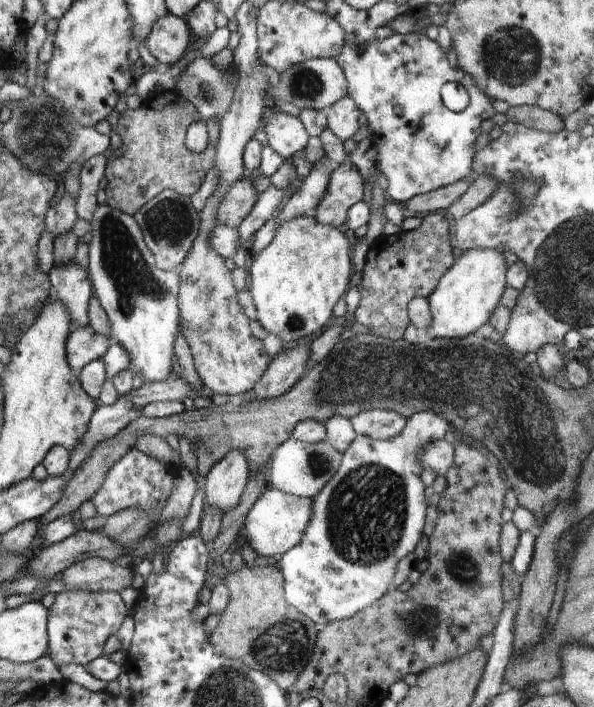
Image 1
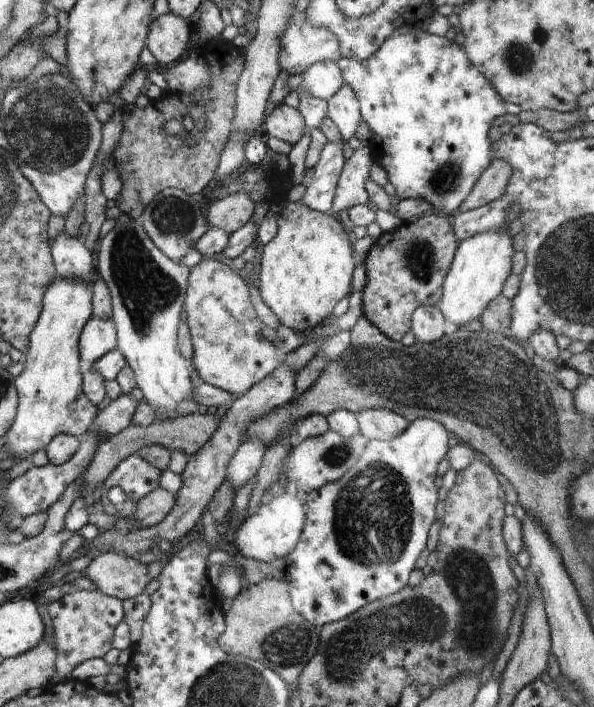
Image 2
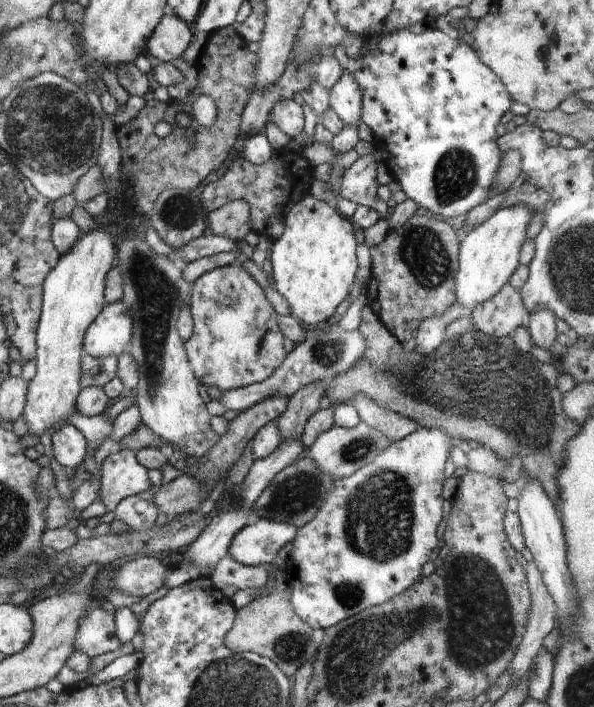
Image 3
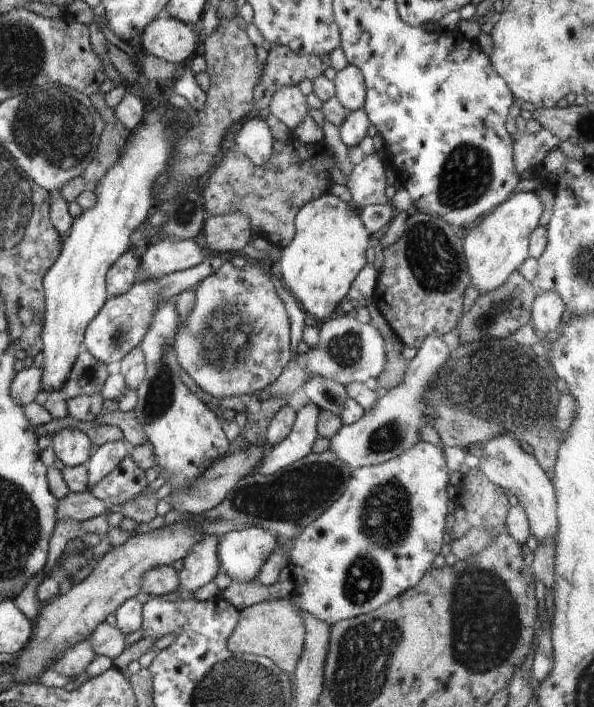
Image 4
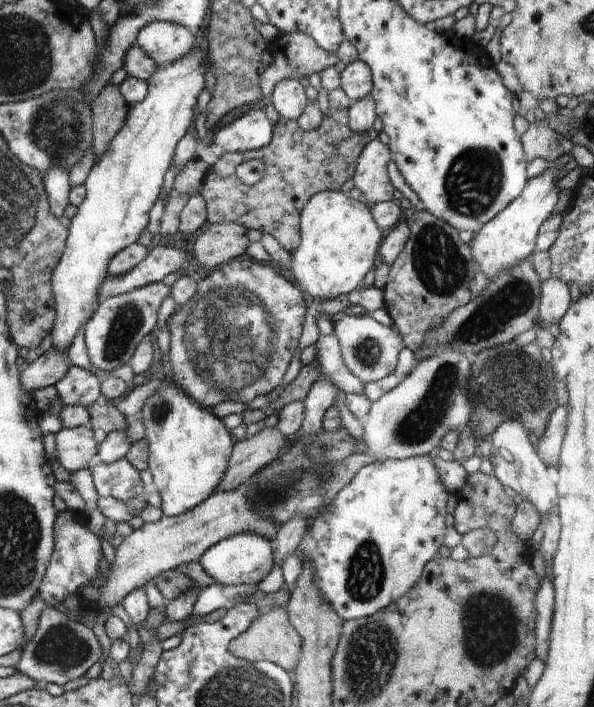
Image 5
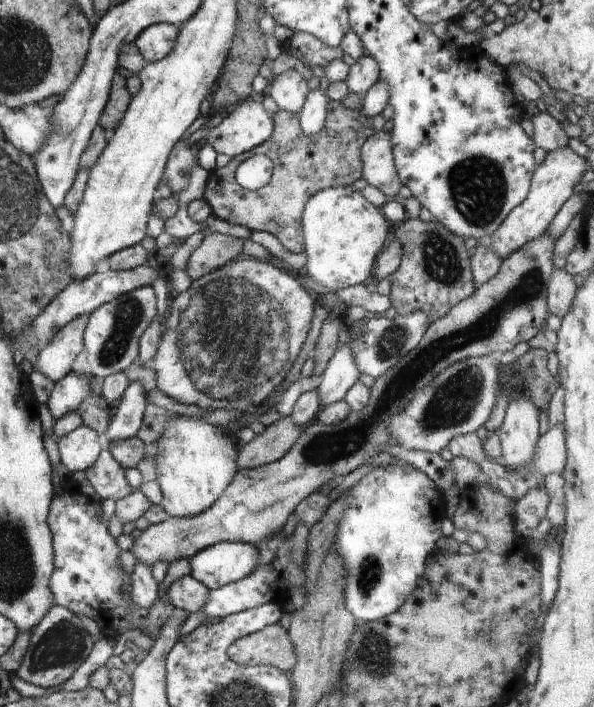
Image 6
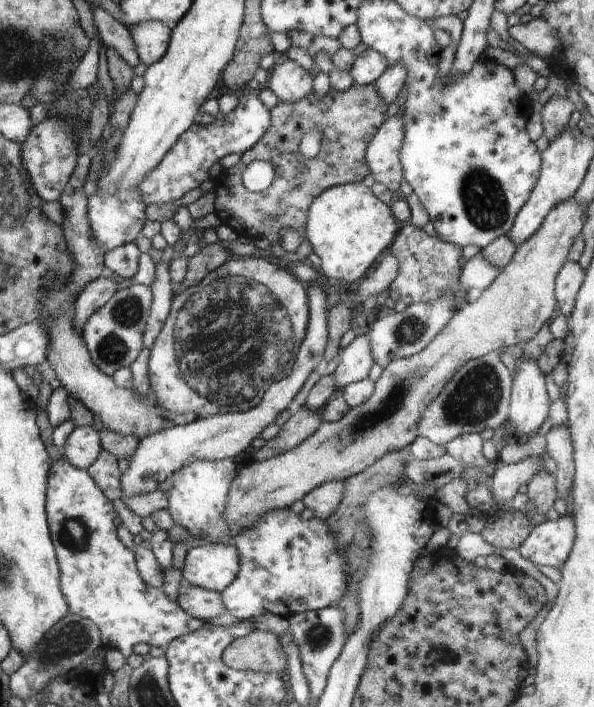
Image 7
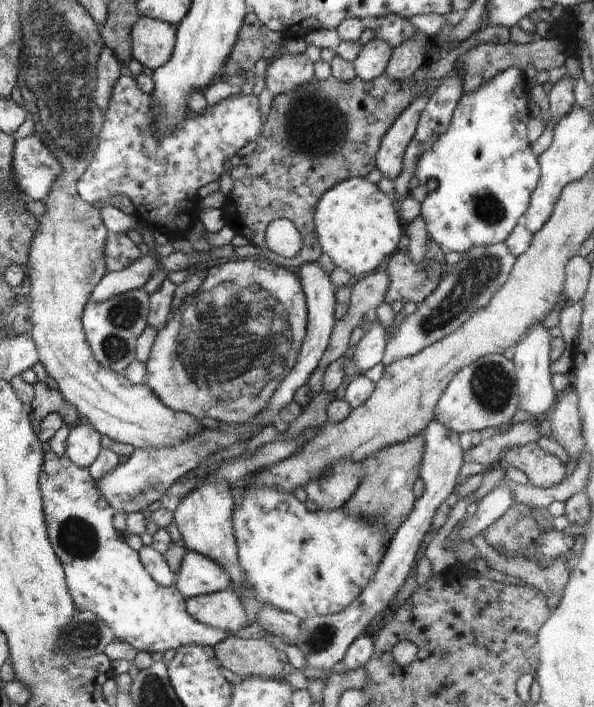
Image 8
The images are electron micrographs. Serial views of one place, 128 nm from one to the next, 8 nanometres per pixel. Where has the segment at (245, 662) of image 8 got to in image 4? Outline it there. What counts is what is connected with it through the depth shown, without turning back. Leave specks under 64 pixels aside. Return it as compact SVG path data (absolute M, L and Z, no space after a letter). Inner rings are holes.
M286 598L266 600L266 602L260 602L260 604L239 610L240 618L238 618L238 624L228 638L227 648L235 654L251 653L260 657L267 657L284 673L292 677L297 668L297 662L303 654L305 644L304 618L300 616L300 611L300 608L292 600L286 600Z

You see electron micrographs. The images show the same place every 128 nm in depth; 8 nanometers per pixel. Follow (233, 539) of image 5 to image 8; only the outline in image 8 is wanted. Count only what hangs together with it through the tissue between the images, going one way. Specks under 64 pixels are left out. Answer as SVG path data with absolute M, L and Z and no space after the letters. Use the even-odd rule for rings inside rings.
M186 551L177 570L175 587L186 599L209 595L230 588L230 577L203 554Z

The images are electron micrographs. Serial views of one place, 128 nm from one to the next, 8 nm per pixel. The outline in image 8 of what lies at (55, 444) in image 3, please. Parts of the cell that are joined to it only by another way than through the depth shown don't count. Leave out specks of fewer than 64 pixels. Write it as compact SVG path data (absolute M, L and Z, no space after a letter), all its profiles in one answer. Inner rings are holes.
M80 424L70 429L65 442L65 454L80 468L88 468L103 449L101 447L102 435L86 424Z

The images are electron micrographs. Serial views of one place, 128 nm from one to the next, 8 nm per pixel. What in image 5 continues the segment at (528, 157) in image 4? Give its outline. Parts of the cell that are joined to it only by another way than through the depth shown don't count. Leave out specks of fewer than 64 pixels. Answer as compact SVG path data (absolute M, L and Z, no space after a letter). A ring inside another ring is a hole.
M546 121L530 124L528 130L520 136L526 162L543 158L548 163L555 163L571 156L574 143L565 136L549 128Z

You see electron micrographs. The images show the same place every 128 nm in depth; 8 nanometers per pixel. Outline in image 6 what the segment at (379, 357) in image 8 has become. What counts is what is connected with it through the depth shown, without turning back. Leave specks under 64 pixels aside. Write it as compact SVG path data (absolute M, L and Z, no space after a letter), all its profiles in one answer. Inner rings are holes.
M350 343L337 348L322 372L322 382L316 389L320 398L320 408L330 406L345 399L348 390L354 386L361 376L356 360L352 358Z

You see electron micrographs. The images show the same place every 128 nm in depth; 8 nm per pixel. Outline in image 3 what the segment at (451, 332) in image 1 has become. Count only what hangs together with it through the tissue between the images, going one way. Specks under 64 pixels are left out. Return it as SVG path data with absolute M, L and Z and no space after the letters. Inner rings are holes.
M524 204L498 209L483 224L477 224L459 243L458 272L454 278L456 304L474 310L478 304L496 296L518 268L520 250L527 239L526 228L533 213Z

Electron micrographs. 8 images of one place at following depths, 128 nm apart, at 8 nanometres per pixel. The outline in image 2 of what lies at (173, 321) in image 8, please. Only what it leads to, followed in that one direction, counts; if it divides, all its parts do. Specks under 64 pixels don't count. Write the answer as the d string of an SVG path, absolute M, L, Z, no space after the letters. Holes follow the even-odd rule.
M203 256L189 272L183 314L193 345L193 370L204 383L242 395L274 372L280 364L278 352L262 335L264 325L250 300L248 284L238 272L210 256Z

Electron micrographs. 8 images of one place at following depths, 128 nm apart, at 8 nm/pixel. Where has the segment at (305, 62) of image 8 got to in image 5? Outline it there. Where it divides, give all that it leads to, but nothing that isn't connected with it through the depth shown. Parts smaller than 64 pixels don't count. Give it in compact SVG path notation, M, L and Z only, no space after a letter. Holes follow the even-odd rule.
M290 78L280 80L272 92L272 106L282 118L298 121L309 101L300 80Z

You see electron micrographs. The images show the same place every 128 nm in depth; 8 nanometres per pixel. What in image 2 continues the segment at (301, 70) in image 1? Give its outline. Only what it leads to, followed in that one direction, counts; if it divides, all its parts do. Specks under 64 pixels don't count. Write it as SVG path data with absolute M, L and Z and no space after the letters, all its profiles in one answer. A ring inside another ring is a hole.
M332 61L312 64L300 75L302 82L297 93L308 94L310 98L324 102L330 100L345 84L337 64Z

